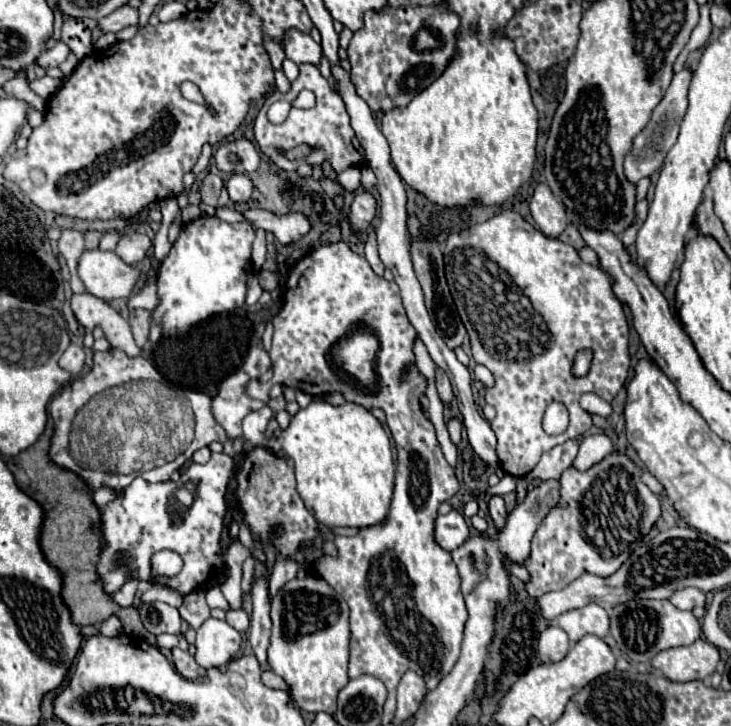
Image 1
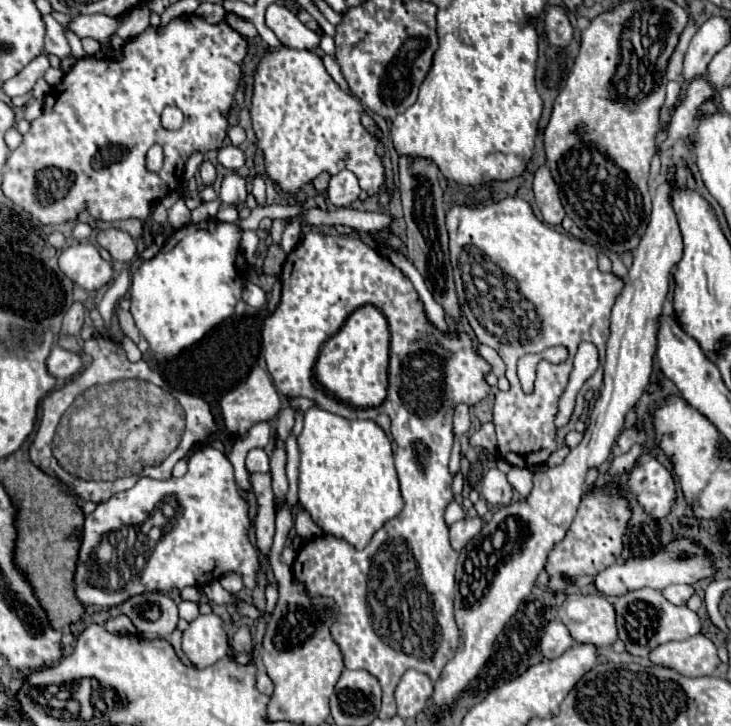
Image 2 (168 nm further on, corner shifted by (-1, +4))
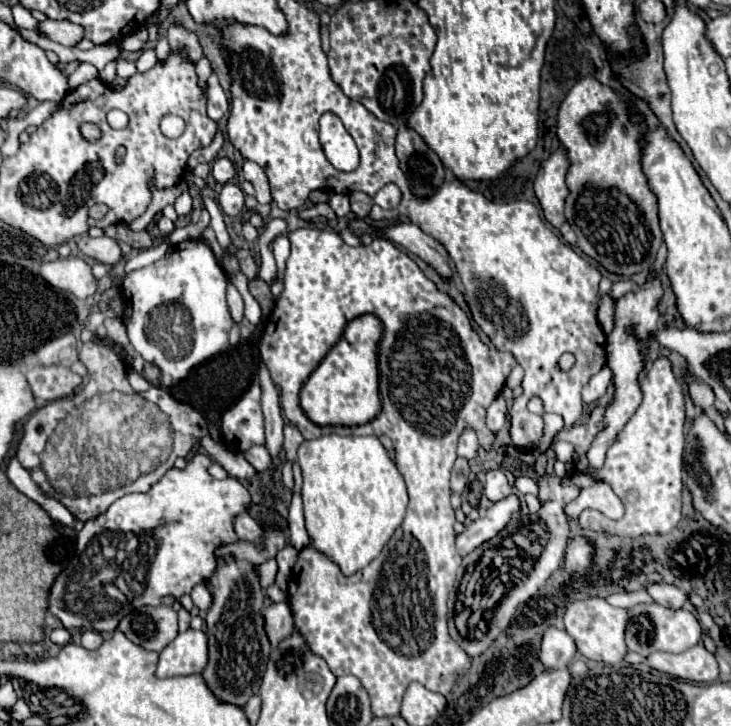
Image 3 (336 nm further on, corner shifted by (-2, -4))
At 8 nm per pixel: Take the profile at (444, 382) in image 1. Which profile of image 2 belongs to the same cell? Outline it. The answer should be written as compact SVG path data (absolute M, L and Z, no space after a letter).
M465 404L457 406L455 410L455 416L453 416L453 430L455 430L455 436L463 436L467 434L471 428L471 418L469 418L469 408Z

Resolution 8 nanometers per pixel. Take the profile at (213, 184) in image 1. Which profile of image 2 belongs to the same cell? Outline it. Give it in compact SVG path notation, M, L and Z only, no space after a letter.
M205 158L203 164L199 166L199 174L201 174L201 180L203 184L213 184L215 178L217 178L217 172L215 172L215 166Z

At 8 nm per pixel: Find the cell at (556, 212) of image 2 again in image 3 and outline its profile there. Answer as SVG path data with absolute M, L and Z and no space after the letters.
M560 148L548 160L542 162L540 172L534 180L534 192L544 210L544 218L554 228L560 228L564 224L564 200L568 196L568 188L564 182L566 168L566 152Z

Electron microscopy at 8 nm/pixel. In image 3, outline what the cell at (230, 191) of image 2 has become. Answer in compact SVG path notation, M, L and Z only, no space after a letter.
M224 184L220 196L218 196L220 208L226 216L238 216L244 210L244 192L238 184Z

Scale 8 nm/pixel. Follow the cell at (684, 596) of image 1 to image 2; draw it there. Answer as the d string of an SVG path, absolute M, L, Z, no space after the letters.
M677 584L677 586L667 586L667 588L663 590L663 596L665 596L671 604L685 604L693 592L695 592L693 586L689 586L689 584Z

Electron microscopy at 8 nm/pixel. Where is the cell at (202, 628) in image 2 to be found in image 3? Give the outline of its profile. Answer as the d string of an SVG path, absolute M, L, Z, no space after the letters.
M188 628L186 632L178 634L162 652L156 676L170 678L170 676L190 676L200 674L208 662L208 646L206 634L202 630Z

